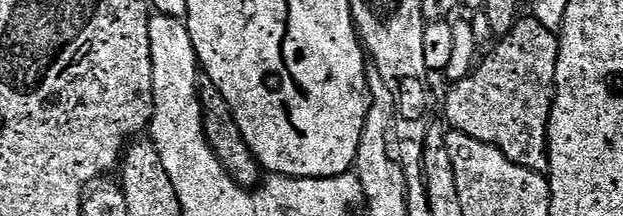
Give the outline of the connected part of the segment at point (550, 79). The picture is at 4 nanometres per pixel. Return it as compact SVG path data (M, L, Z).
M532 18L518 19L517 25L509 31L505 36L500 37L496 41L497 45L493 48L493 53L482 59L480 63L474 67L473 71L468 76L464 76L462 80L456 81L452 85L453 88L445 96L445 116L449 119L448 127L454 132L462 132L471 138L475 138L484 144L490 144L503 153L508 160L515 162L519 166L523 166L532 172L540 172L542 174L549 171L549 115L553 109L553 97L557 95L557 63L559 62L559 50L561 49L561 42L558 33L547 30L547 26L543 26L543 22Z

